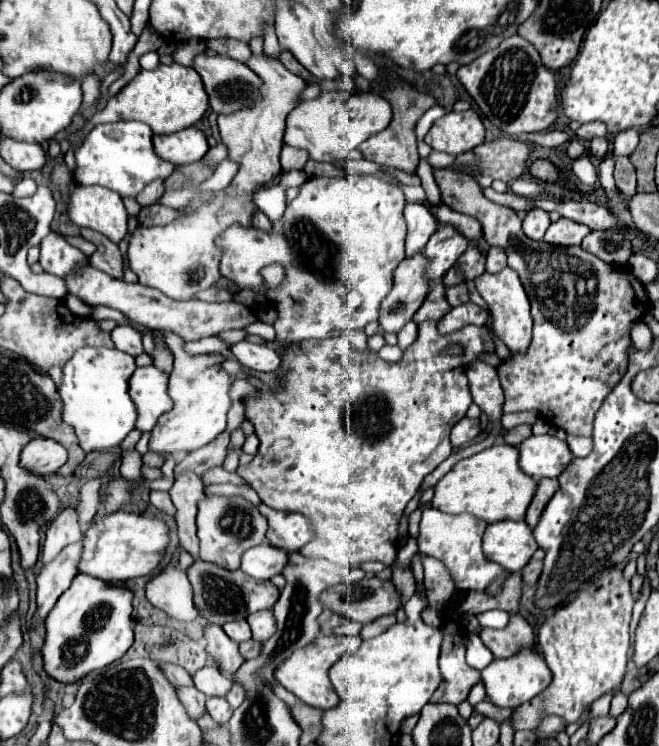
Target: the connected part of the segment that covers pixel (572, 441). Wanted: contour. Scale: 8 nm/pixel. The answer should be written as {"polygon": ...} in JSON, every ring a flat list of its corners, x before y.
{"polygon":[[568,437,566,441,568,441,570,451,576,457,586,457,590,453,590,449,592,449,592,439,590,437,582,437,582,439,580,437]]}

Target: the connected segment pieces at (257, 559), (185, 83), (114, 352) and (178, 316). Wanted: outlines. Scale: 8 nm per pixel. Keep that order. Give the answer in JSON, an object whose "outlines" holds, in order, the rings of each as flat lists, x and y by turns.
{"outlines":[[[260,543,256,547,250,547,242,555,240,569,258,581,266,581,278,575,280,569,286,565,286,561,288,561,286,551,272,547,270,543]],[[170,63,170,65,158,65,152,71,140,69,138,75,126,87,122,87,118,95,108,99,106,107,91,119,81,132,72,135,73,144,84,140,91,131,91,127,97,123,114,123,114,121,130,121,130,119,150,125,154,133,176,133,178,129,196,125,204,117,208,107,210,103,208,103,208,95,204,91,202,79,192,67]],[[82,347,78,349,72,359,62,367,62,385,58,387,60,401,62,401,62,421,76,431,80,447,90,451,114,451,122,445,128,433,134,429,136,421,136,405,128,393,128,381,134,373,134,357,122,353,118,349,96,349,96,347]],[[90,265,74,269,64,277,68,295,82,299,86,305,106,305,122,311,132,323,150,327,150,329,168,329,180,335,184,341,194,341,202,337,212,337,228,329,244,329,254,321,248,307,242,303,206,303,206,301,174,301,164,293,144,287,140,283,126,283,122,279,114,279]]]}

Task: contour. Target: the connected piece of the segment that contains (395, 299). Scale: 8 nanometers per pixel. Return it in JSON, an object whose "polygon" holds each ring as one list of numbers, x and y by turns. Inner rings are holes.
{"polygon":[[416,255,412,259,404,259,394,269,394,287,380,307,380,329,386,333,398,333,412,315,422,305,428,293,428,281,422,277,426,267,426,259]]}

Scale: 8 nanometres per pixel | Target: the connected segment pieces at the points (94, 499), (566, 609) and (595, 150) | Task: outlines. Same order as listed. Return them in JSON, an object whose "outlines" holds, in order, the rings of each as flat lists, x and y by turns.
{"outlines":[[[92,479,88,481,82,489,80,489,80,505,78,505,78,521,82,525,82,529,86,531,86,527,90,525,90,521,94,519,96,511,100,509,102,497,100,497,100,481]],[[614,567,614,569,606,569,602,571,598,577,594,577,590,583,586,583,574,601,570,601,568,605,560,607,554,615,550,615,540,631,538,631,538,647,544,653,544,661,550,667,550,671,554,673,552,683,532,701,528,701,526,705,518,707,516,715,514,715,514,729,536,729,544,717,556,715,560,717,566,725,576,723,582,713,602,695,612,693,614,689,618,689,622,685,624,673,626,673,626,663,628,663,628,651,630,651,630,615,632,615,632,595,630,595,630,583,624,581,622,577,622,569]],[[596,137,590,141,590,155,596,161,602,161,608,155,608,141,604,137]]]}

